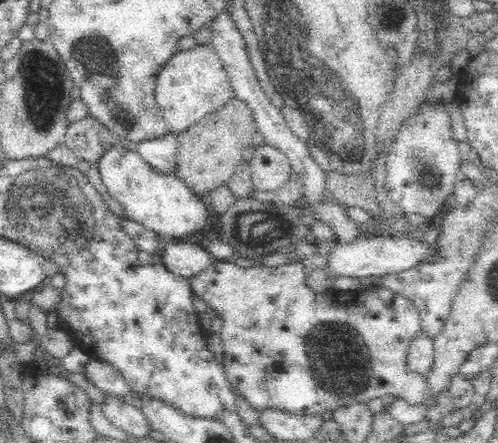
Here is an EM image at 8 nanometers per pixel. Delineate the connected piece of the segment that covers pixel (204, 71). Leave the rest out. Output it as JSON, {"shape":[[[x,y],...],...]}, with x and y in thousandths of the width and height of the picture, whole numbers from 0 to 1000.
{"shape":[[[422,95],[396,97],[369,117],[345,122],[313,172],[309,212],[321,260],[351,305],[426,257],[470,217],[446,140]]]}

